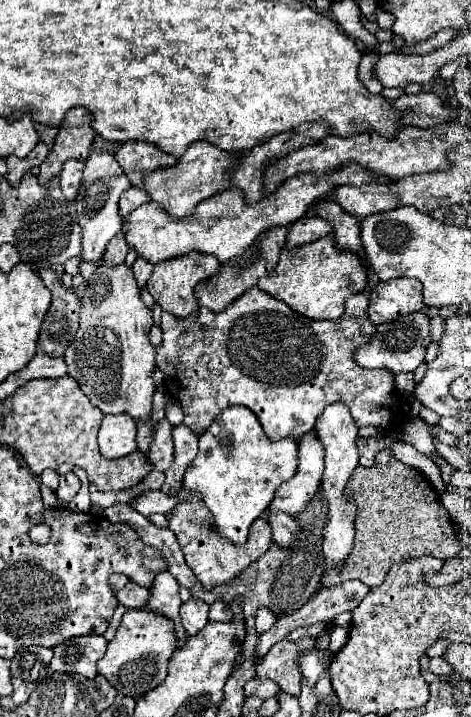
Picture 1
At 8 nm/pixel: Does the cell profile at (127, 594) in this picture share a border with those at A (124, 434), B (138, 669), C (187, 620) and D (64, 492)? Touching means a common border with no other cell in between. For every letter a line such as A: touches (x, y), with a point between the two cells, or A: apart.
A: apart
B: touches (136, 608)
C: apart
D: apart

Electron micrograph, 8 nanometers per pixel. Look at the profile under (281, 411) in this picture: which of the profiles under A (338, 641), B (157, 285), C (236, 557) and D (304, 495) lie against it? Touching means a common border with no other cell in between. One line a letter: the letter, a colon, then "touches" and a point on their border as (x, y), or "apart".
A: apart
B: touches (178, 316)
C: apart
D: touches (305, 432)

